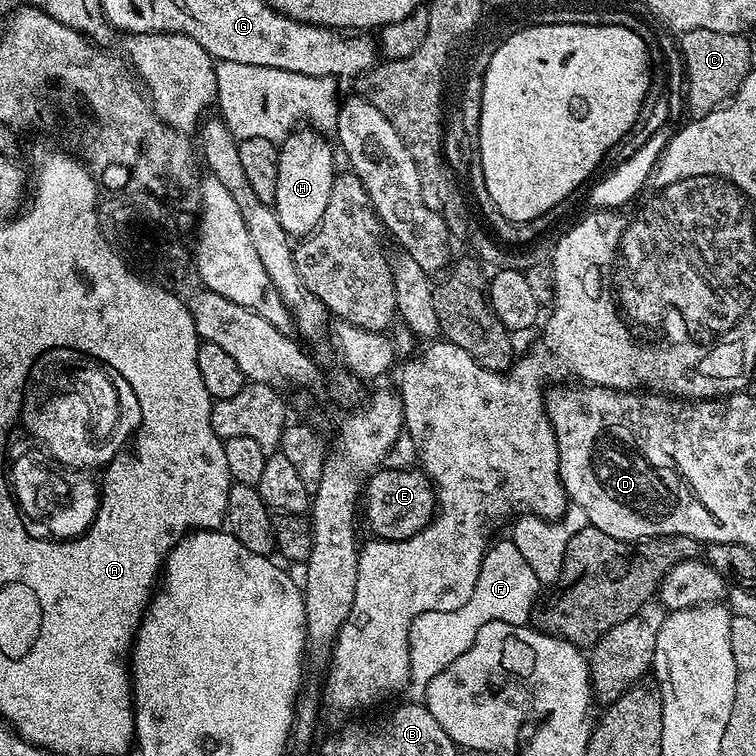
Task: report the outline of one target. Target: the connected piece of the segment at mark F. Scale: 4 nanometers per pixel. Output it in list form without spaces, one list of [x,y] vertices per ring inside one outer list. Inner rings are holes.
[[[503,538],[497,544],[495,541],[484,554],[474,594],[470,594],[470,602],[466,602],[466,606],[452,606],[443,612],[424,612],[420,619],[412,621],[411,691],[423,694],[430,686],[434,674],[450,666],[454,658],[462,658],[462,654],[470,650],[474,638],[478,638],[478,630],[486,622],[514,618],[515,623],[527,625],[533,619],[534,609],[541,595],[540,590],[542,583],[512,541],[508,538]]]

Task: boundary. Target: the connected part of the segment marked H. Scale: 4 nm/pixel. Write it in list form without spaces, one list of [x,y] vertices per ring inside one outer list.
[[[300,126],[292,131],[279,145],[278,154],[278,190],[276,191],[275,210],[278,222],[282,222],[282,230],[286,230],[289,237],[303,238],[320,224],[322,214],[326,214],[326,206],[330,202],[330,190],[334,186],[334,178],[338,171],[336,165],[337,153],[327,144],[321,133],[309,126]]]

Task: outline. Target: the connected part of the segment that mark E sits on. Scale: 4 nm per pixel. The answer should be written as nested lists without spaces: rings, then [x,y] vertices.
[[[381,467],[369,476],[362,492],[363,515],[364,512],[368,515],[371,535],[381,540],[405,540],[418,534],[427,524],[432,523],[437,507],[432,481],[415,467]]]

